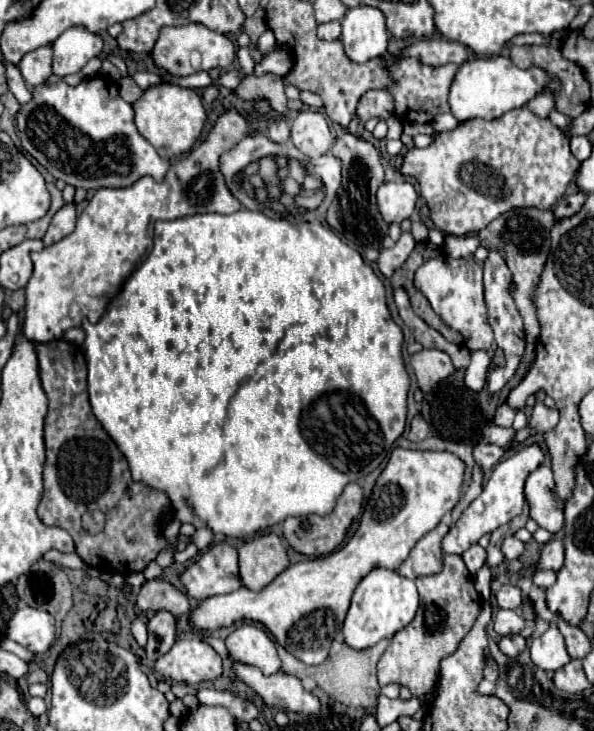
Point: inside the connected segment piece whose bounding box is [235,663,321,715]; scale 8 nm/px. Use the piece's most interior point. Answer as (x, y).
(284, 691)

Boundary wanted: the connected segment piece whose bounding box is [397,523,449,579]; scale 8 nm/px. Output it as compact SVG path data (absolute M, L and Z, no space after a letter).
M439 523L433 531L423 535L417 545L411 549L409 557L401 563L397 569L399 575L407 579L415 579L419 575L435 575L443 567L443 553L441 553L441 539L449 527L445 523Z

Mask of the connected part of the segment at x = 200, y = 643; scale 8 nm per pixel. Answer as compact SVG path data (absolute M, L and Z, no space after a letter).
M199 635L177 639L171 651L155 663L155 669L167 679L189 685L217 679L223 673L221 657Z

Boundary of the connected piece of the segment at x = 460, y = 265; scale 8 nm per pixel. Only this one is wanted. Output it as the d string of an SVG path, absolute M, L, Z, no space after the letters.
M449 255L429 259L415 271L415 287L427 297L443 323L465 337L465 347L469 351L487 351L491 347L493 331L487 323L487 309L483 301L483 267L475 259L453 259Z

